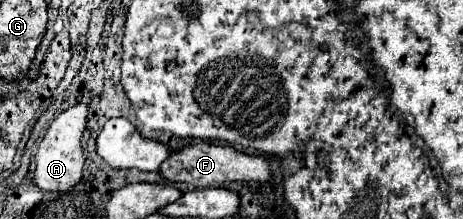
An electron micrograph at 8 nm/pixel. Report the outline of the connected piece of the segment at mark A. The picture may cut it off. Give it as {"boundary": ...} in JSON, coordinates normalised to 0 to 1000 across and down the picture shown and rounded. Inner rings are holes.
{"boundary":[[[168,470],[117,543],[117,562],[99,598],[78,689],[78,781],[73,781],[78,854],[106,877],[138,881],[153,872],[156,854],[177,817],[181,717],[177,717],[173,626],[186,580],[186,525],[190,525],[190,489],[181,470]]]}

